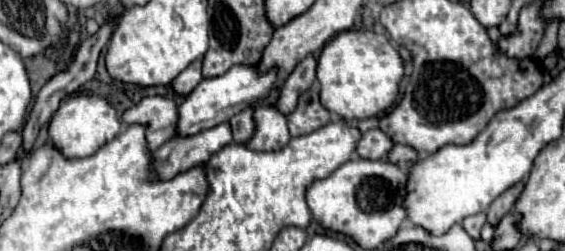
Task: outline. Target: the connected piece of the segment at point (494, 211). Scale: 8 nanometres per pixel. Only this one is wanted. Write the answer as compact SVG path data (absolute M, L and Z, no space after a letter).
M515 183L515 187L509 187L503 195L499 195L499 199L495 199L495 201L491 203L491 207L489 207L489 211L487 211L487 219L489 219L489 223L491 223L493 227L499 223L499 219L501 219L503 215L507 215L507 213L511 211L511 207L513 207L513 203L517 201L517 197L519 197L521 191L523 191L523 183Z

